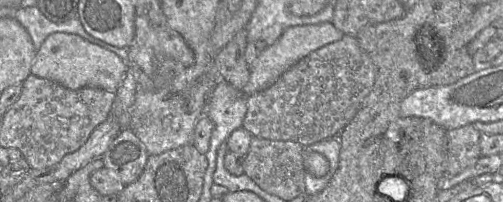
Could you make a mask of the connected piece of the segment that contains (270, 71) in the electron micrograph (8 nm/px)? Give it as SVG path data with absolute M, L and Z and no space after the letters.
M332 22L316 25L293 26L287 28L280 38L272 45L266 46L250 67L249 80L242 89L245 96L251 96L272 85L285 71L305 58L311 52L339 41L344 34Z

